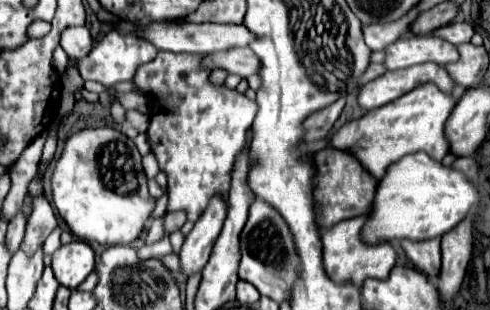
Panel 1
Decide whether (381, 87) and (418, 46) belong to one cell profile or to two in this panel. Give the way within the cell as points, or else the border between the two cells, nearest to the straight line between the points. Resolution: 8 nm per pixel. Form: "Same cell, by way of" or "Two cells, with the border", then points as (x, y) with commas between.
Two cells, with the border (386, 70), (394, 71), (397, 69), (404, 69), (407, 67), (412, 67), (413, 65), (420, 65), (428, 62), (433, 62), (437, 65), (444, 66)

